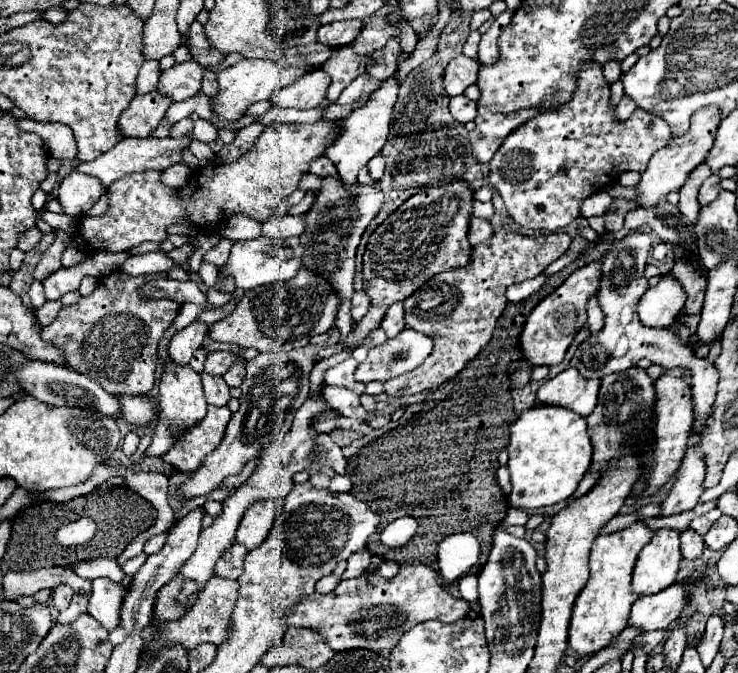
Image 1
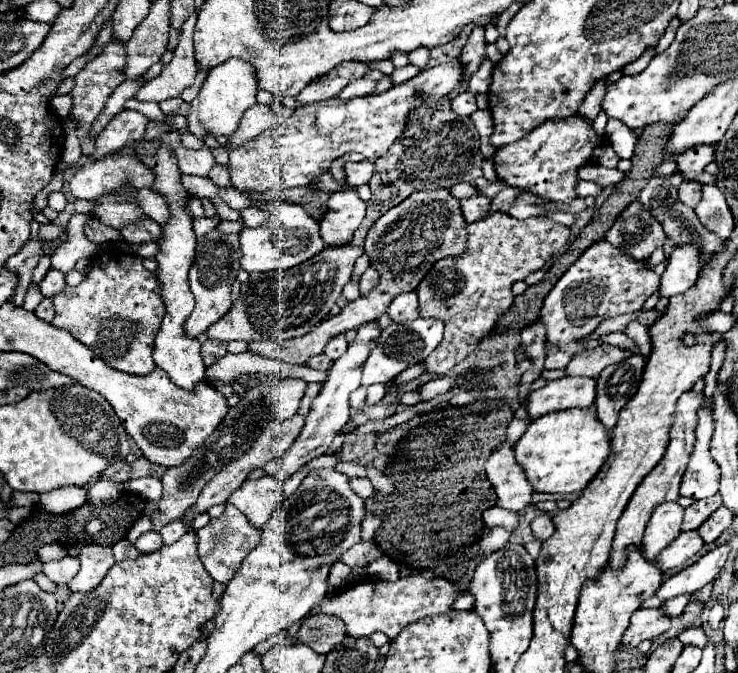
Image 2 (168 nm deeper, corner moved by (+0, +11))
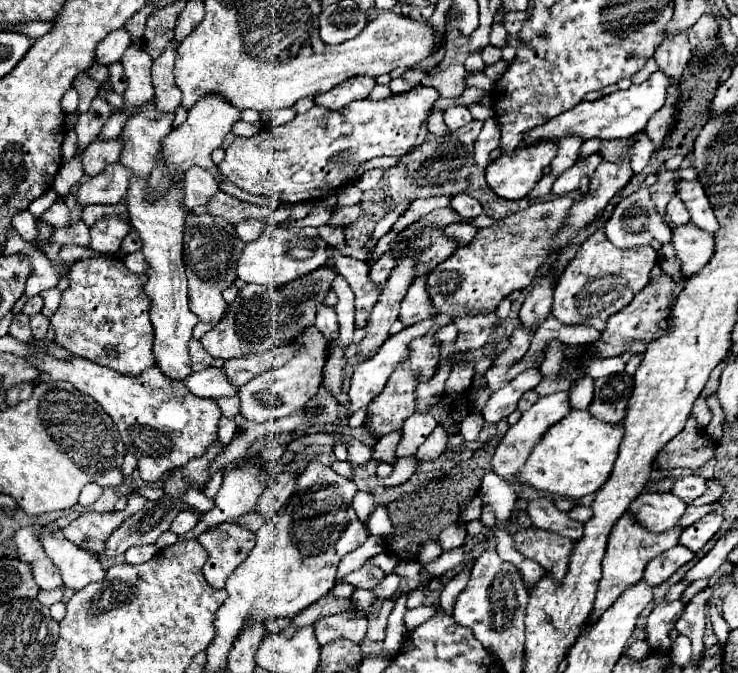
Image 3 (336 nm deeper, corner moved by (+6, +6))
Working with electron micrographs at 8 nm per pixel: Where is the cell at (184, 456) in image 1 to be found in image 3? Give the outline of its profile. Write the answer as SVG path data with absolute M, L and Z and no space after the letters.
M36 343L26 345L32 351L28 363L46 373L52 381L72 383L78 391L94 397L102 409L106 409L116 423L126 449L136 455L138 473L146 483L158 481L174 467L186 465L192 457L200 457L200 453L204 453L204 449L218 437L218 419L222 417L222 411L216 401L192 395L182 381L172 385L172 381L168 381L156 367L146 369L138 377L126 377L78 355L58 359Z

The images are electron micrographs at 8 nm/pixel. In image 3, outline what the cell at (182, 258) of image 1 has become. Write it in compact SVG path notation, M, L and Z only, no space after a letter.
M218 191L210 199L207 203L207 209L213 218L221 218L234 226L252 218L263 220L273 213L269 207L242 202L223 191Z

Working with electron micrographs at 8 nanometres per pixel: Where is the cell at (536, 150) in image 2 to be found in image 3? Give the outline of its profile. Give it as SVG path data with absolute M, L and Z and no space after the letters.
M538 141L532 145L522 145L510 153L502 153L496 161L488 163L486 167L486 183L490 189L504 199L522 199L540 179L542 169L552 163L552 159L558 155L558 143L556 141Z

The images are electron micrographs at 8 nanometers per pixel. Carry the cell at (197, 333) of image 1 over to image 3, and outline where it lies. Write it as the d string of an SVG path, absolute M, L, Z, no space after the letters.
M190 215L186 221L184 235L184 265L188 277L188 297L190 311L202 323L218 323L226 311L226 301L222 299L222 291L228 289L236 279L236 265L240 253L244 249L244 241L236 235L234 227L222 219L212 219L210 215Z

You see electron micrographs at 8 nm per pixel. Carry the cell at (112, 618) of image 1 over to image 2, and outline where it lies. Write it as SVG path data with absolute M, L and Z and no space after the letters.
M100 544L84 546L78 558L80 558L80 570L68 584L72 592L94 590L116 562L112 556L112 546L100 546Z

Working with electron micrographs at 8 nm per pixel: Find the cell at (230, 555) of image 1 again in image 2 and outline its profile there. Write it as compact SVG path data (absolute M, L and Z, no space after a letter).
M228 504L226 510L222 512L222 516L210 518L210 522L204 528L200 528L196 534L200 538L198 554L200 554L200 560L202 560L204 568L208 570L208 574L216 582L228 584L232 580L234 572L240 568L240 564L246 558L246 554L252 552L254 546L258 546L262 532L258 528L254 528L238 508Z

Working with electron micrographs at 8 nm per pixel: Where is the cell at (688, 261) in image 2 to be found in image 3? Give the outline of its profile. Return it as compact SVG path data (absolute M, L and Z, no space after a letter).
M690 223L676 227L672 233L672 245L676 259L680 261L680 271L684 277L692 277L710 261L714 253L714 237Z

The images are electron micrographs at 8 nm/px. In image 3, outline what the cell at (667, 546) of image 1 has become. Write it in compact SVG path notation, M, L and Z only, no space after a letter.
M642 491L628 507L638 519L638 523L644 523L644 527L652 533L662 533L672 529L680 517L686 511L686 503L672 493L660 495L660 493L650 493Z

